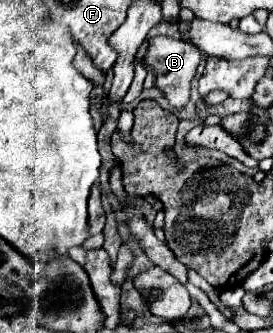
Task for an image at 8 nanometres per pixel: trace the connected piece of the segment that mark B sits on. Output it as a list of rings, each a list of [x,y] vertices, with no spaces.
[[[168,36],[150,38],[148,44],[150,46],[148,46],[146,56],[142,58],[142,66],[148,72],[156,74],[154,86],[158,90],[162,90],[162,94],[168,98],[168,102],[174,108],[178,108],[178,110],[186,108],[186,104],[188,104],[188,84],[192,82],[192,78],[196,74],[202,52],[194,44],[188,44],[188,42],[182,42],[182,40],[176,40],[176,38],[168,38]]]

